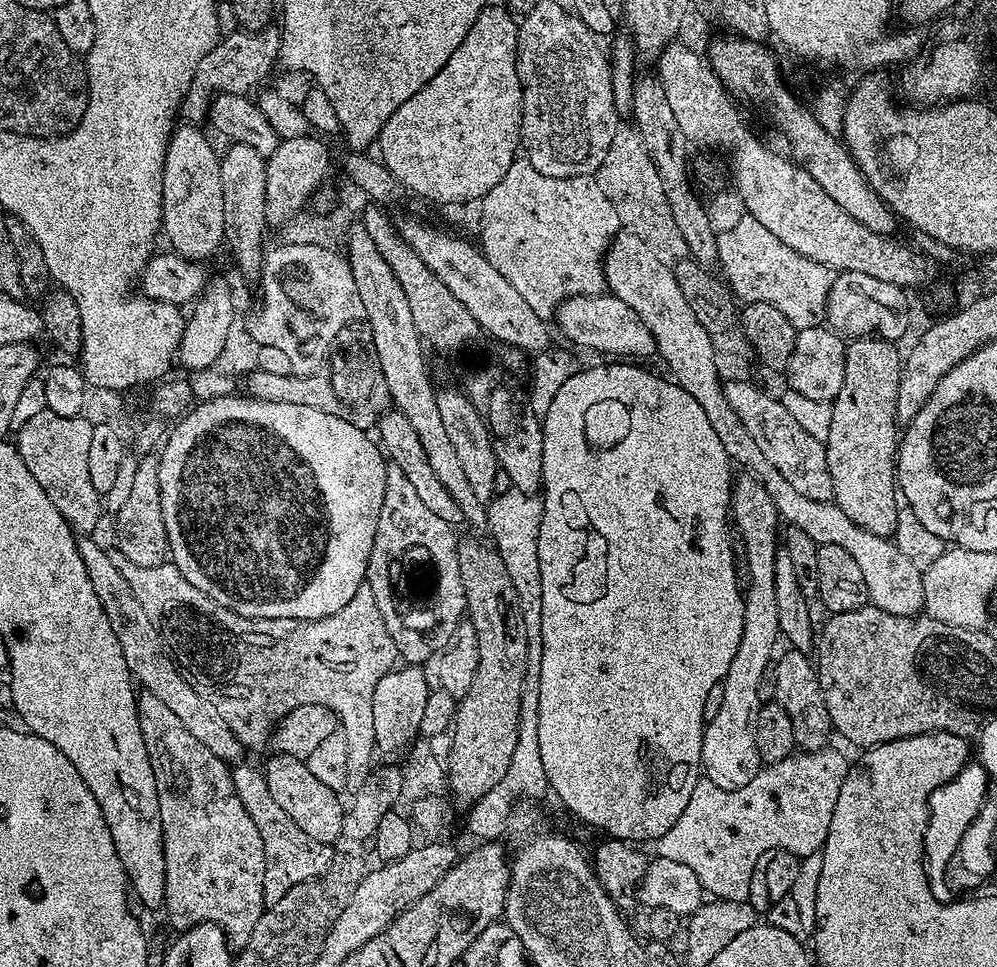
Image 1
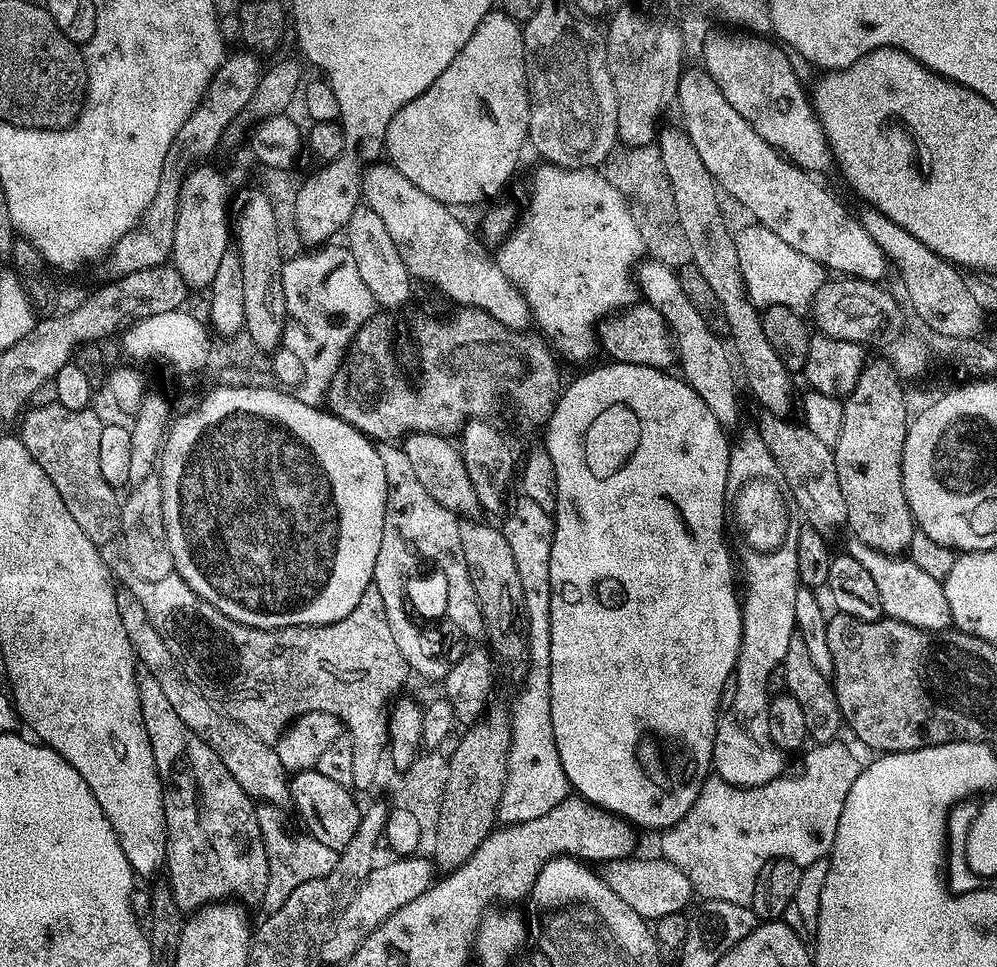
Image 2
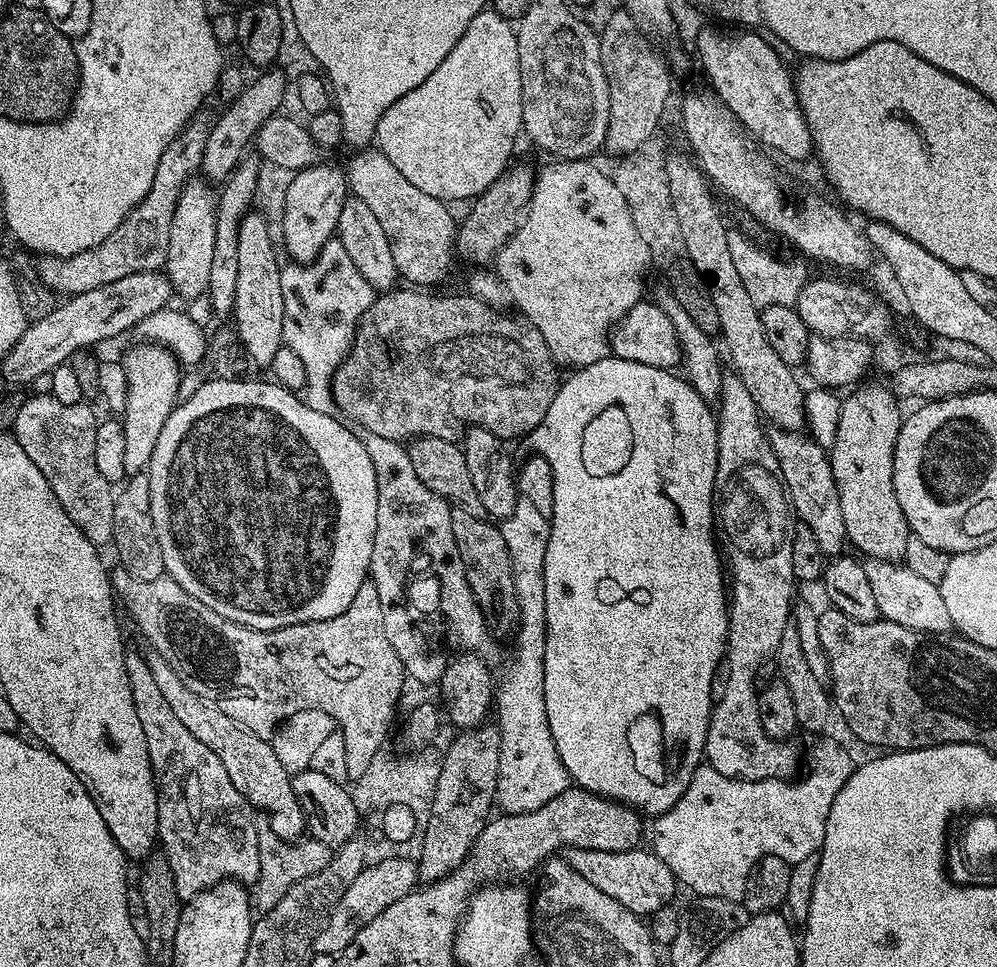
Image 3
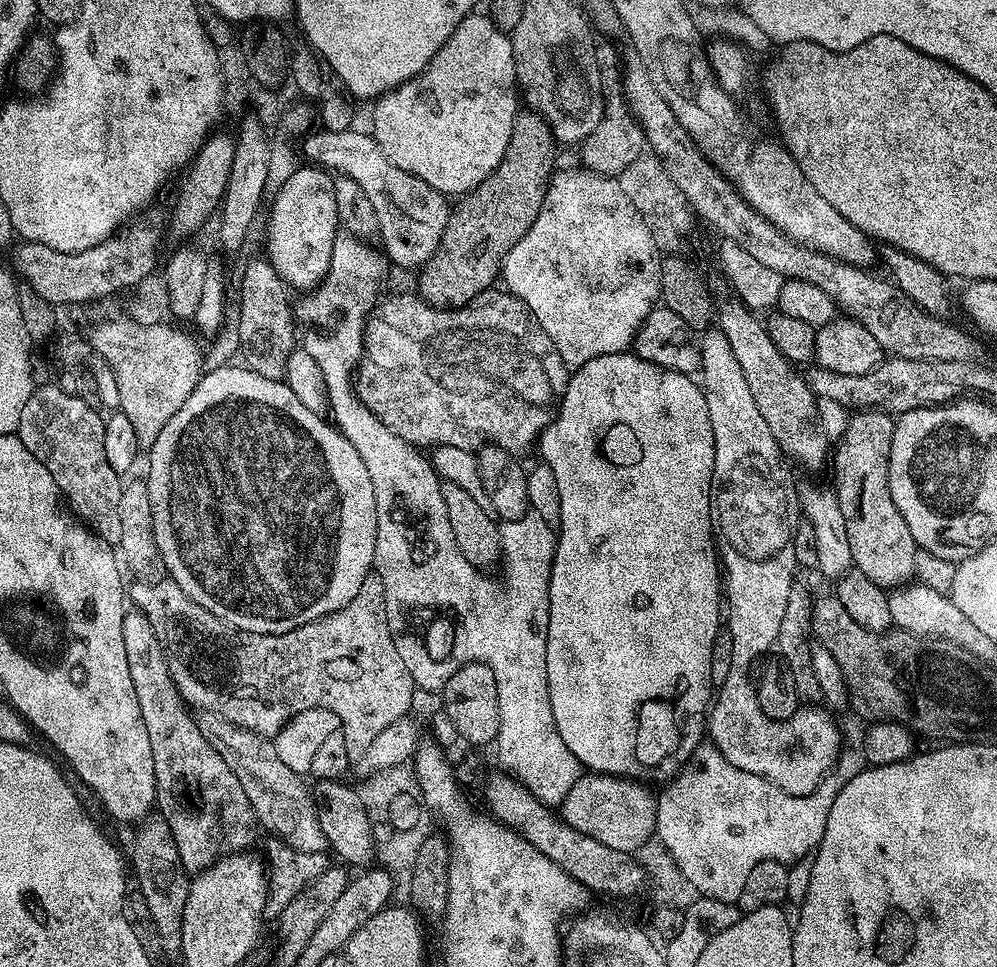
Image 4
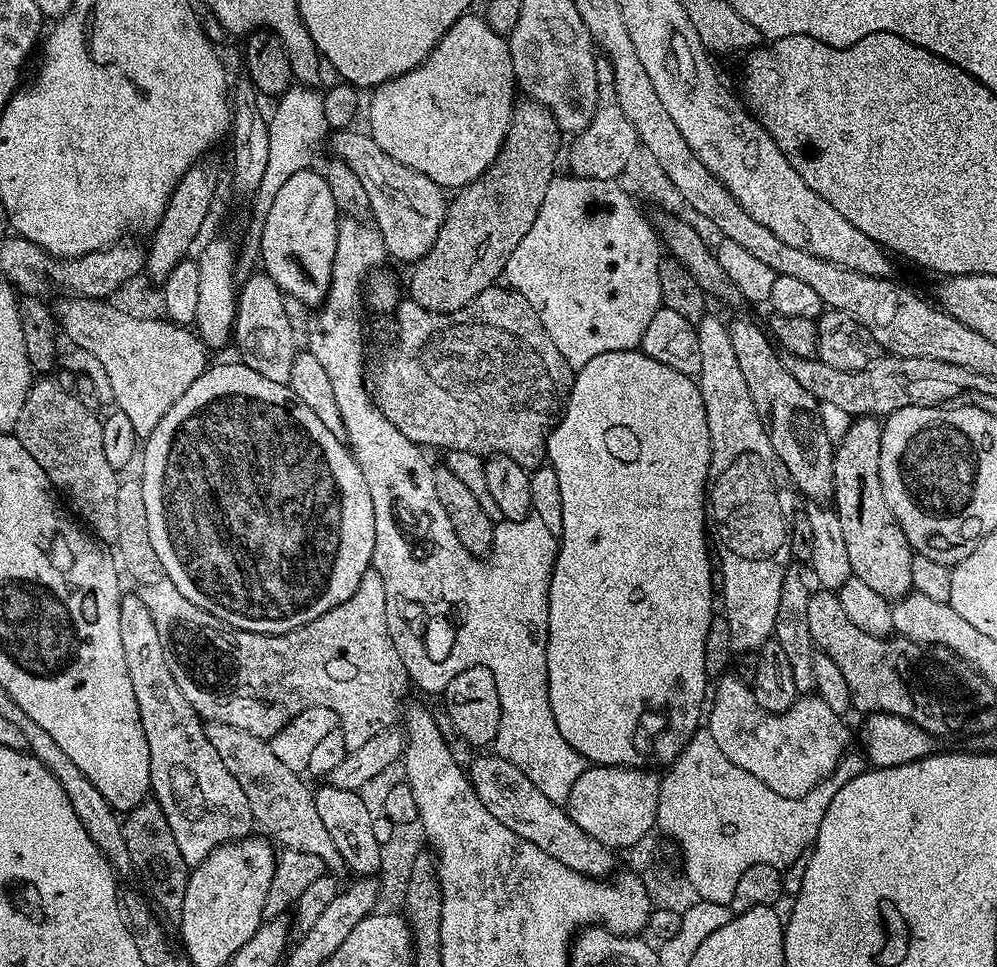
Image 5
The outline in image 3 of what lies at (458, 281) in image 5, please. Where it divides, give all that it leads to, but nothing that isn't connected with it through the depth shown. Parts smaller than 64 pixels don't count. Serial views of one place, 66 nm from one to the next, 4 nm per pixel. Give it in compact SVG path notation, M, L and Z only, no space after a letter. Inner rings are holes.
M515 164L505 168L504 173L482 195L471 201L472 209L465 214L464 221L459 221L458 235L454 240L459 255L461 252L470 260L491 261L494 254L499 253L504 243L516 233L528 203L532 201L537 169L528 164Z

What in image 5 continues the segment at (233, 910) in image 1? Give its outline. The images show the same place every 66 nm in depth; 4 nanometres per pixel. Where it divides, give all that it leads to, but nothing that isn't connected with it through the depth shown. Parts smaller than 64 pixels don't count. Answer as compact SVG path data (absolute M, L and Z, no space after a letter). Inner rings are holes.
M128 594L121 595L118 626L122 626L122 650L126 654L126 670L130 670L130 683L134 686L134 698L138 698L138 714L142 718L142 730L146 730L146 746L150 746L151 795L162 806L162 810L166 814L166 822L170 822L170 830L174 830L174 842L178 842L178 851L182 854L186 863L190 866L201 864L214 849L253 835L254 821L250 810L250 802L246 802L246 793L242 790L242 786L238 786L238 778L234 778L234 774L230 774L226 770L222 758L218 758L218 750L214 750L214 746L206 734L204 729L205 721L199 711L192 708L190 702L186 702L186 694L182 694L182 690L178 690L178 682L174 682L174 674L170 674L170 662L168 661L168 655L164 652L164 643L158 634L158 626L139 594L132 594L132 596L128 596Z

